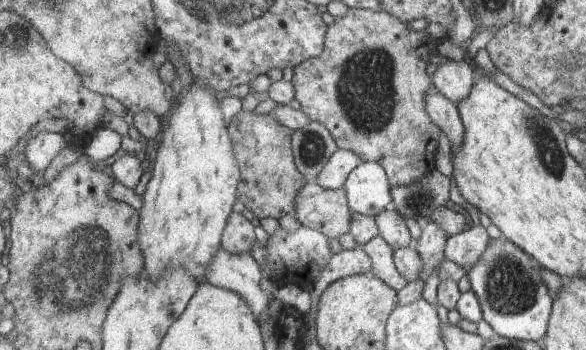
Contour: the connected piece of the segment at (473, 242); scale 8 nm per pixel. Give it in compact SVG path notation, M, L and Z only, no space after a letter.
M485 225L472 226L465 232L450 237L445 255L447 259L459 264L468 273L481 260L481 256L489 248L489 242L491 238Z

